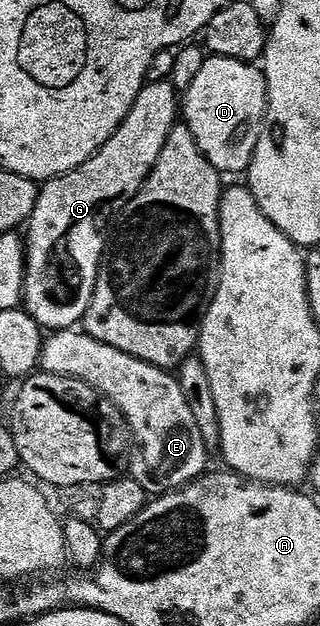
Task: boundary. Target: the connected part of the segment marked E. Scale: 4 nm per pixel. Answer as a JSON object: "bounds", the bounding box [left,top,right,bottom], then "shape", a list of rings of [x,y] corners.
{"bounds":[40,328,210,495],"shape":[[[79,328],[61,329],[45,340],[40,369],[85,381],[101,398],[109,397],[107,400],[120,409],[120,414],[128,420],[134,442],[130,475],[142,483],[150,495],[181,489],[204,476],[209,468],[210,452],[203,445],[202,434],[180,382],[169,370],[126,355],[126,351],[118,351],[118,347],[110,347],[110,343],[102,343]]]}

